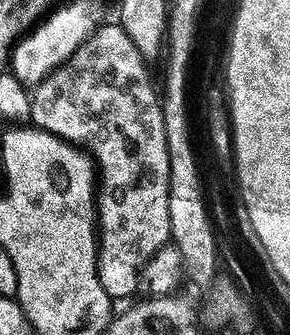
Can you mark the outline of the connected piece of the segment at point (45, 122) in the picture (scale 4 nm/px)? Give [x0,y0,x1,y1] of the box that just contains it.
[31,23,173,303]

